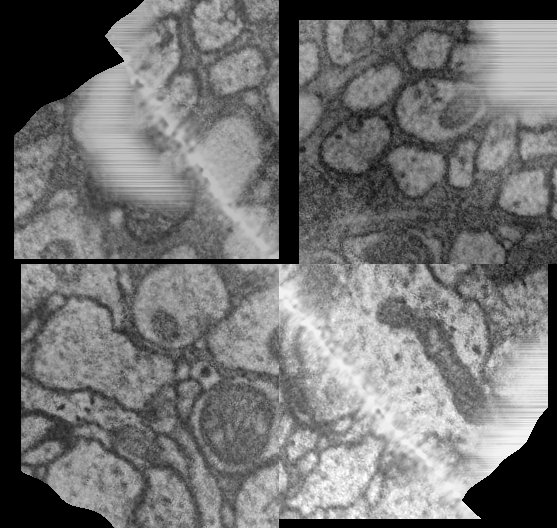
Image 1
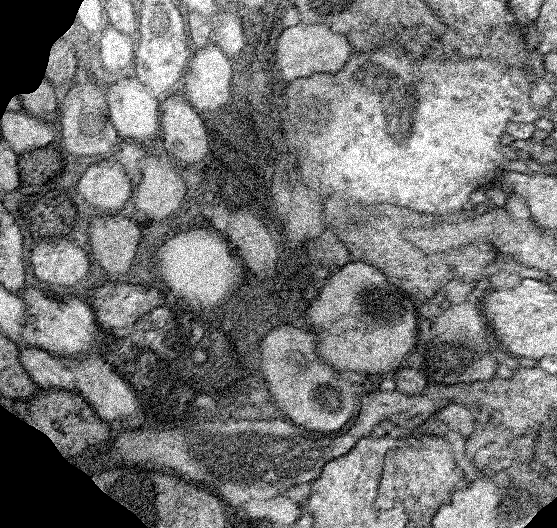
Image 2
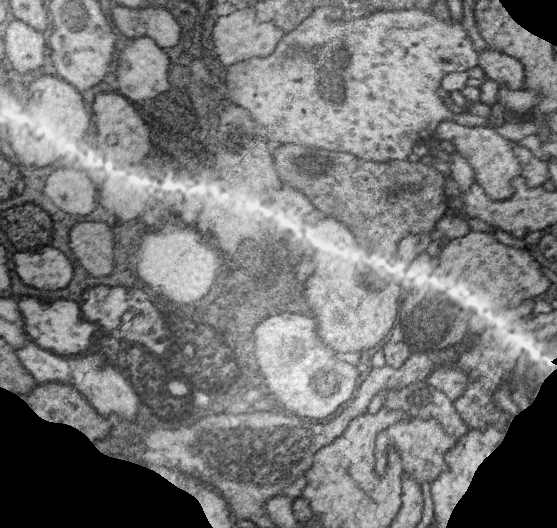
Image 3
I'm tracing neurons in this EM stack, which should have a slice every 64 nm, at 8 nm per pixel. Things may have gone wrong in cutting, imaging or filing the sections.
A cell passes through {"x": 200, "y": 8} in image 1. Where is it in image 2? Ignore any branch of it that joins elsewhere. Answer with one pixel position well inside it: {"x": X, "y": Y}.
{"x": 56, "y": 259}

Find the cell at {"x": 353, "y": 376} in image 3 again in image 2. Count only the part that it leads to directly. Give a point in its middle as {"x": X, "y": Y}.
{"x": 311, "y": 395}

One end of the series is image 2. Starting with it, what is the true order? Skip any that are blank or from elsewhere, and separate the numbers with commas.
2, 3, 1

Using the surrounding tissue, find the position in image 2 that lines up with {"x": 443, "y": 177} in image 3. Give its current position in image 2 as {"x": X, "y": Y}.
{"x": 497, "y": 223}

